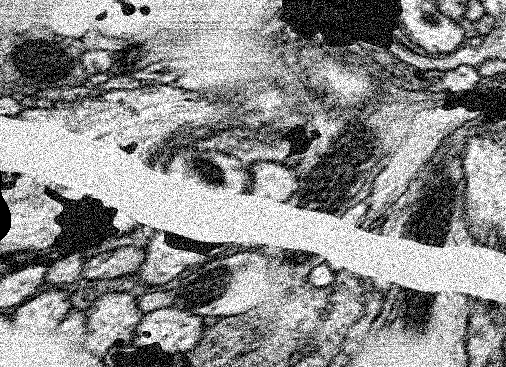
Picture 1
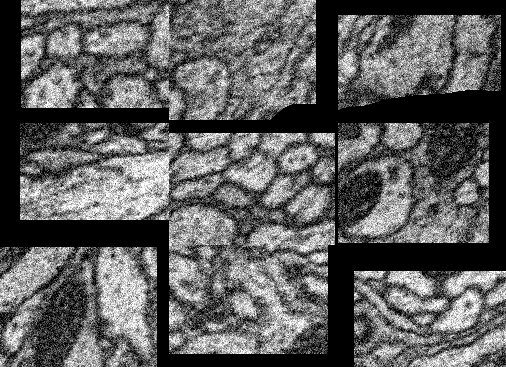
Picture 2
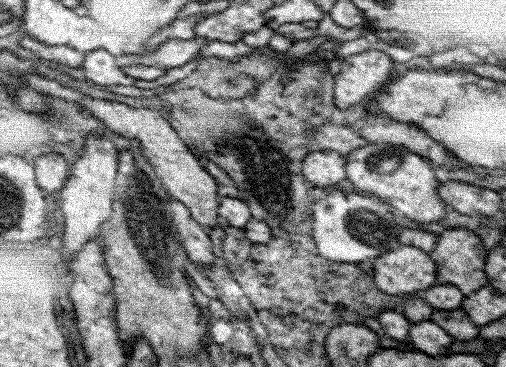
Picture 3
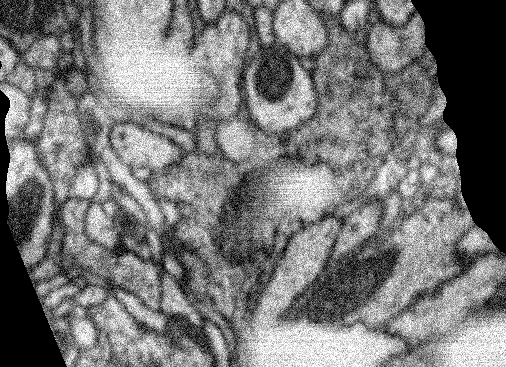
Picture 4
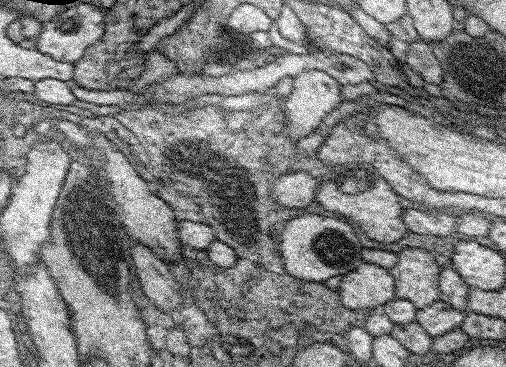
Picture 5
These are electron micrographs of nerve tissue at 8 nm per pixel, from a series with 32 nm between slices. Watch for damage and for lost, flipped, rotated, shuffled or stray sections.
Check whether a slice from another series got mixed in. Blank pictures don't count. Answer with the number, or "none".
none

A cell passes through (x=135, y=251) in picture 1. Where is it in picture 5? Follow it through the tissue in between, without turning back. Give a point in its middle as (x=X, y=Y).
(x=443, y=225)

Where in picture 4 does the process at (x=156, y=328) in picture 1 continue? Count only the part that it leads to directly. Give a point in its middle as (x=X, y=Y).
(x=296, y=23)

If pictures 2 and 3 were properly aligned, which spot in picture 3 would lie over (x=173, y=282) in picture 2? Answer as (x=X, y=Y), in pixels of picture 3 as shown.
(x=372, y=74)

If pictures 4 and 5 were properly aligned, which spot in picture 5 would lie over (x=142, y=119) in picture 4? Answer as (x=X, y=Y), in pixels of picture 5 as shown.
(x=341, y=110)

